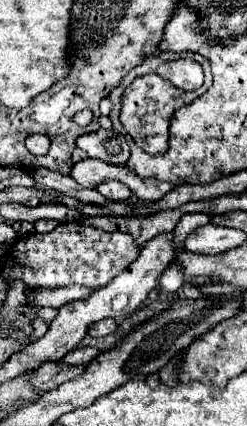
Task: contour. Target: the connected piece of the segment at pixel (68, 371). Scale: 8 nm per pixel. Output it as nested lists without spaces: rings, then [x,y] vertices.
[[[62,360],[44,362],[44,366],[40,366],[40,370],[36,370],[36,374],[30,378],[30,382],[38,392],[48,392],[48,390],[58,388],[60,384],[80,376],[84,370],[86,370],[86,366],[64,364]]]

